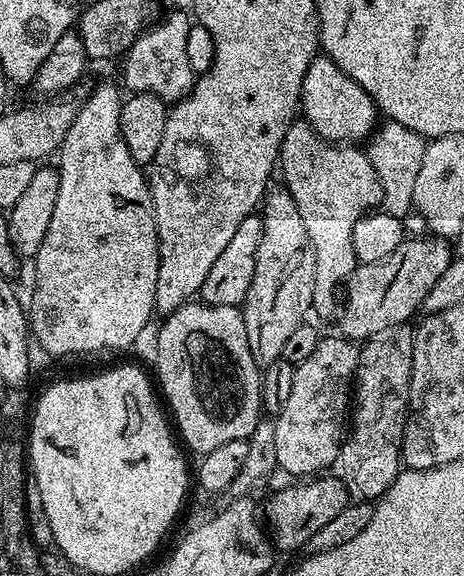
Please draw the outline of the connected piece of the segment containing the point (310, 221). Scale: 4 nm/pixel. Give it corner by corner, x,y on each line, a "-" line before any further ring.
292,122
289,126
289,130
285,134
285,138
279,147
279,163
277,168
280,173
283,171
284,181
282,180
282,183
285,185
287,193
293,198
293,202
297,202
297,206
301,210
301,218
305,222
305,230
309,230
309,242
315,251
315,285
313,286
314,311
316,313
319,311
321,315
327,316
331,311
334,313
337,308
337,300
335,304
335,284
342,285
357,266
357,261
353,254
353,226
361,217
367,215
368,212
372,211
372,209
380,203
382,186
379,184
377,170
373,168
373,162
370,161
370,158
362,147
356,146
351,142
332,142
326,140
324,136
318,136
316,132
311,129
311,125
306,122

